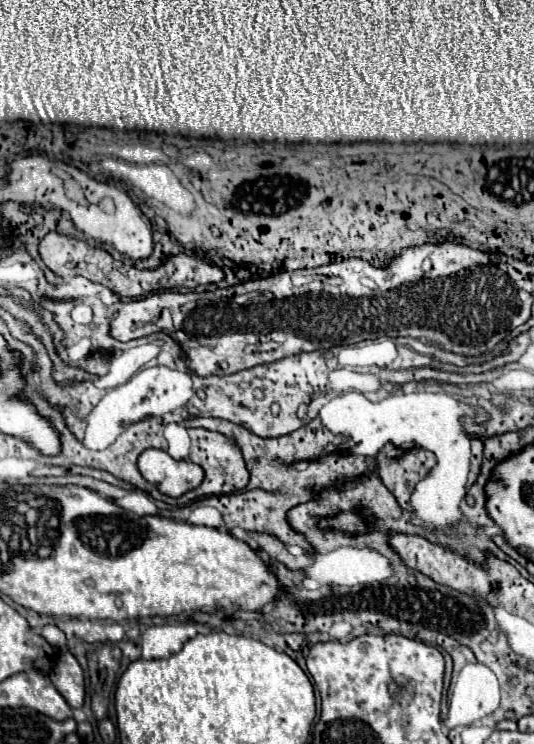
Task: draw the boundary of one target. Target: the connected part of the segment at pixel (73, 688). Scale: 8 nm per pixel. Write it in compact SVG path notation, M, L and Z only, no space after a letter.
M63 652L51 670L51 682L63 694L71 708L81 708L85 698L83 670L71 652Z

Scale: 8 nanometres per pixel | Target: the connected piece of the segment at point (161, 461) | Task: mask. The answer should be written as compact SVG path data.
M147 448L139 456L137 466L147 482L157 486L159 492L173 498L195 490L205 478L205 472L199 464L191 460L173 460L165 450L157 448Z

